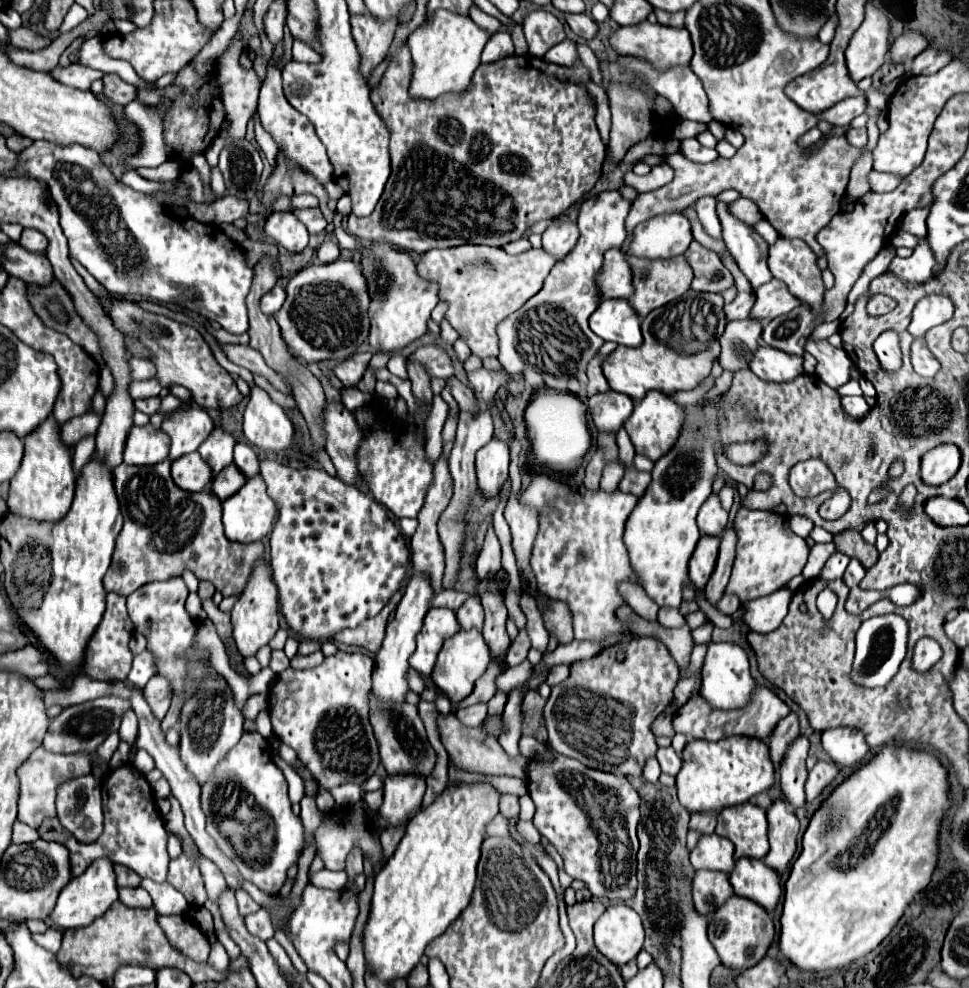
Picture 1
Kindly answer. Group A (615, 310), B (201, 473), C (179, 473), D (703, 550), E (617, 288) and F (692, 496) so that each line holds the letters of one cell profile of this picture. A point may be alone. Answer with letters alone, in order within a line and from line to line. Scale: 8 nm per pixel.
A
B C
D
E
F

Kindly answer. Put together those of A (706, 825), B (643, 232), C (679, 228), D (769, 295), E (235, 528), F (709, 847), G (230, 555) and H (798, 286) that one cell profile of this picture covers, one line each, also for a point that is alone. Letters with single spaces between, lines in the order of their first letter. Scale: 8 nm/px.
A
B C
D
E
F
G
H

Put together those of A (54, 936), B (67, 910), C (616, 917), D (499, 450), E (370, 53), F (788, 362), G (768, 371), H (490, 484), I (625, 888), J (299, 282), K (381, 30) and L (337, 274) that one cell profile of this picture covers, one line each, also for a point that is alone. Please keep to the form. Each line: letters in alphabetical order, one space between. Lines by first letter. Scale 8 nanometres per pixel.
A
B
C
D H
E K
F G
I
J L

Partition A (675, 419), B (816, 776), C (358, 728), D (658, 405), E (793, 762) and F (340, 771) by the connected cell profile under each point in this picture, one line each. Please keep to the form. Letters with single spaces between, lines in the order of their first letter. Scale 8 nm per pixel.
A D
B
C F
E

